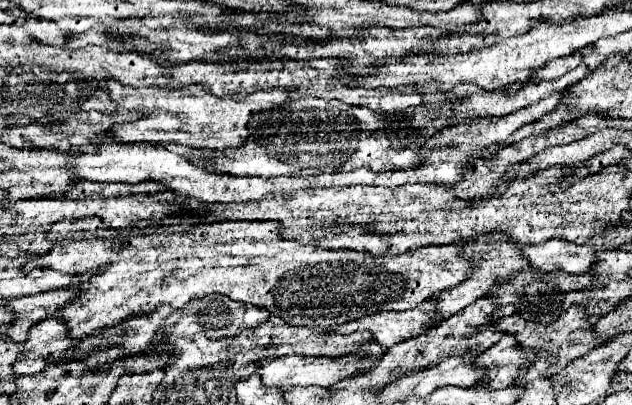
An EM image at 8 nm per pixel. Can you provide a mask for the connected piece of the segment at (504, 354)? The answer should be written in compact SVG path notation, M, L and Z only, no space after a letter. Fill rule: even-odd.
M503 335L495 345L491 345L483 353L483 361L479 363L479 367L483 367L483 369L499 369L499 367L507 367L507 365L517 367L517 365L529 363L533 357L535 357L533 353L521 353L511 335Z

